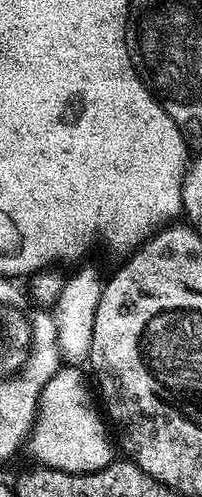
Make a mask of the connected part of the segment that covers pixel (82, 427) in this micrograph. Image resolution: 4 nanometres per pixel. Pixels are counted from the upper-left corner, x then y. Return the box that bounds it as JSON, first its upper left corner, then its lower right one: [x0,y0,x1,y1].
[29,366,113,472]

